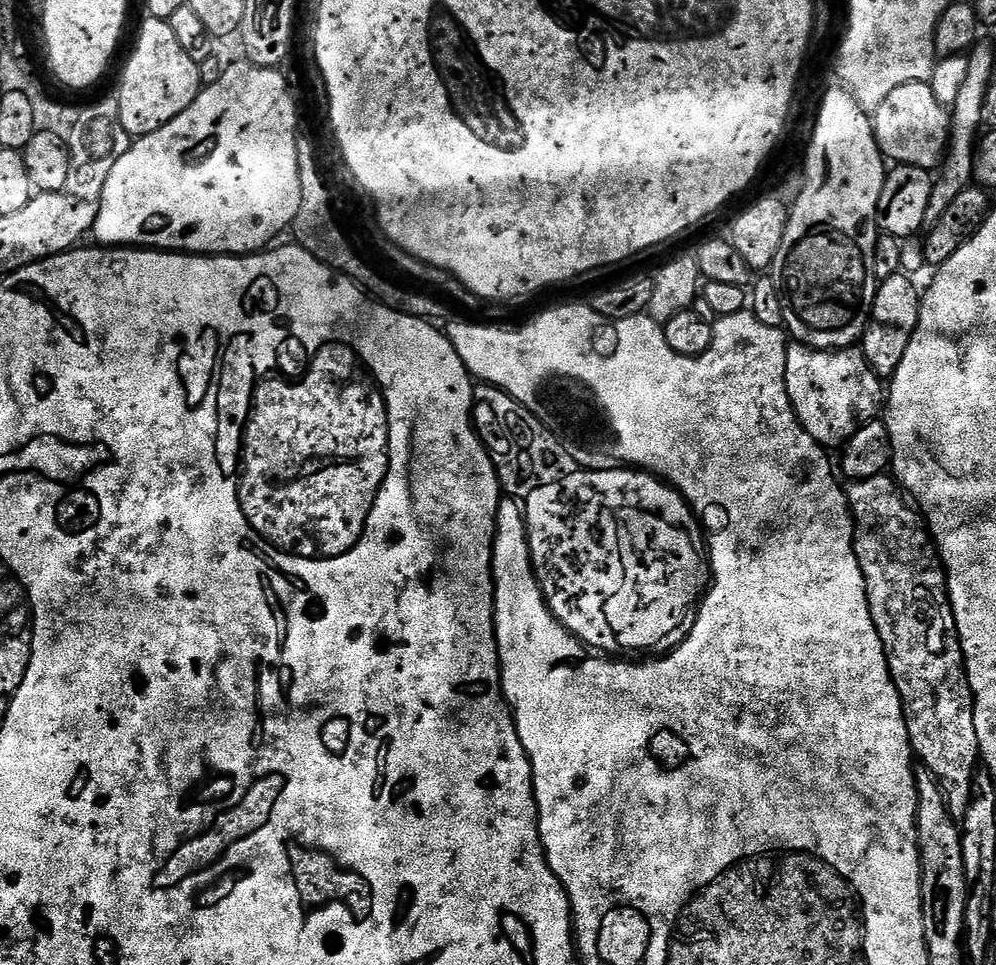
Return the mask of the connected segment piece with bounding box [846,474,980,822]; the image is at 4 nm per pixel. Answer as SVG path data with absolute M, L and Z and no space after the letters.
M891 475L875 476L865 480L854 480L847 485L846 495L848 497L848 509L852 512L852 549L858 558L858 566L862 570L862 578L866 582L866 594L868 595L868 605L870 606L870 618L874 618L874 626L882 638L884 653L888 659L888 669L892 675L894 686L900 695L900 705L904 708L904 721L908 737L912 743L912 750L917 761L922 763L923 771L929 772L933 778L940 781L940 789L944 795L946 806L950 814L958 822L963 821L966 814L966 806L969 805L972 797L972 779L976 777L978 771L978 761L980 760L980 743L978 734L974 730L974 714L972 709L974 701L972 691L968 685L968 672L964 669L964 655L962 646L958 638L958 630L954 622L954 610L948 597L948 577L944 575L944 565L940 563L940 555L936 553L936 545L932 543L932 533L928 530L928 525L924 522L924 517L917 505L910 502L905 489L897 484Z

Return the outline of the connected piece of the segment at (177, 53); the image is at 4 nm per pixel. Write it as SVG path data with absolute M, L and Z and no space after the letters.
M144 18L136 36L136 49L120 76L120 93L114 96L126 134L131 138L154 134L154 130L166 126L166 122L178 118L182 110L190 107L201 87L200 66L182 50L167 20Z

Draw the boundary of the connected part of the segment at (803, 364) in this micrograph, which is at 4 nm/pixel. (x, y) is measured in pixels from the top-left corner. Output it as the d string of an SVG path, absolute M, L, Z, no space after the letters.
M800 341L789 343L786 358L787 396L796 420L825 448L841 447L866 421L875 419L884 404L884 384L857 347L816 349Z

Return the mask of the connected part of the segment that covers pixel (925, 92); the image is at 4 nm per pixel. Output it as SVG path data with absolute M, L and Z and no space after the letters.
M923 80L898 86L878 105L872 116L872 131L876 134L881 153L889 161L929 170L935 169L944 159L951 125L952 113L949 105L940 102L931 83Z

